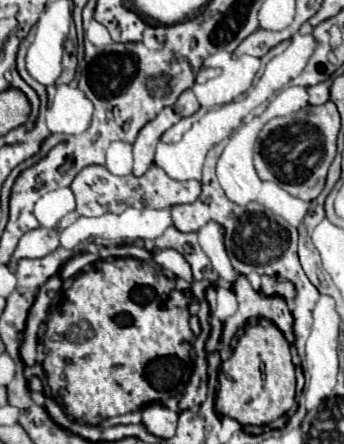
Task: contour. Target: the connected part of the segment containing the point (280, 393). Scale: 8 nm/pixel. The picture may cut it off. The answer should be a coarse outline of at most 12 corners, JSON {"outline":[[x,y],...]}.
{"outline":[[250,323],[219,368],[215,408],[267,426],[295,402],[275,324]]}

